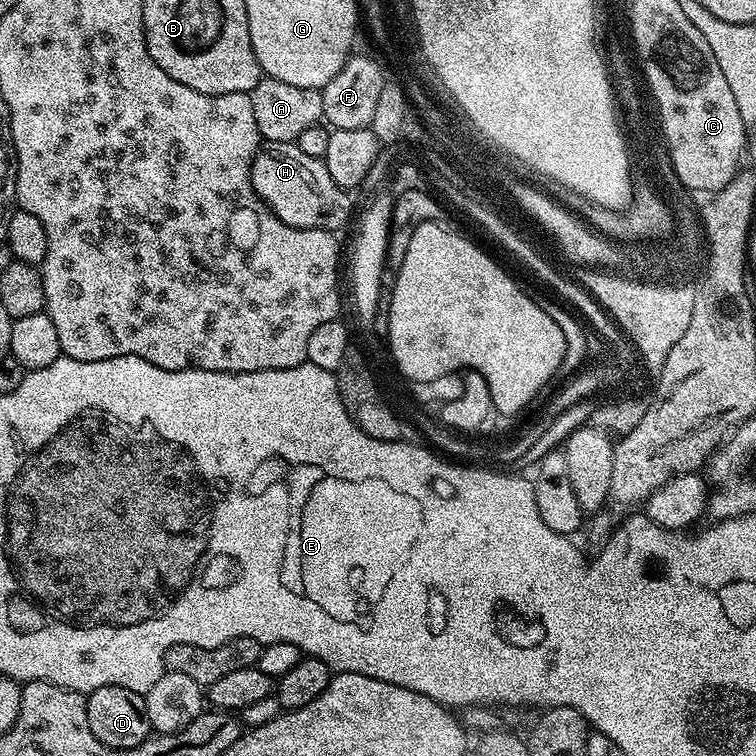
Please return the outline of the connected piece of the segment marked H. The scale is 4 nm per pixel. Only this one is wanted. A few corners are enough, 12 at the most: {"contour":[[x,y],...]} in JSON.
{"contour":[[261,143],[252,185],[279,220],[335,233],[352,200],[319,156]]}

